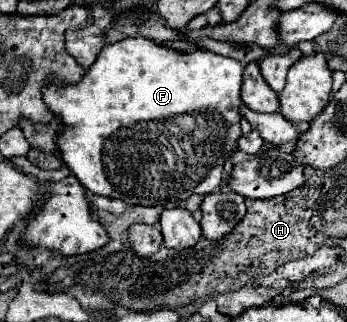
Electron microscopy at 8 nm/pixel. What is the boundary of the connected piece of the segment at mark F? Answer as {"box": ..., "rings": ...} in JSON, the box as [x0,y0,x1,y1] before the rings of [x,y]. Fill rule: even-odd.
{"box":[44,36,244,206],"rings":[[[144,36],[124,38],[120,42],[104,46],[102,52],[98,54],[96,62],[88,68],[88,72],[80,80],[80,84],[64,86],[64,90],[60,86],[44,88],[44,102],[46,102],[46,106],[54,108],[54,114],[62,122],[58,148],[62,152],[64,164],[76,174],[76,178],[80,180],[80,184],[86,190],[90,190],[90,192],[94,192],[98,196],[120,198],[126,204],[168,206],[168,200],[188,200],[188,196],[192,196],[192,194],[206,196],[206,194],[214,192],[220,186],[220,182],[222,182],[224,162],[238,150],[236,142],[242,136],[242,130],[240,130],[242,72],[244,72],[244,66],[238,60],[234,60],[234,58],[226,58],[226,56],[220,56],[216,52],[208,52],[208,50],[202,50],[202,48],[196,48],[196,50],[190,50],[190,52],[178,52],[174,48],[158,44],[158,42],[154,42],[150,38],[144,38]]]}

